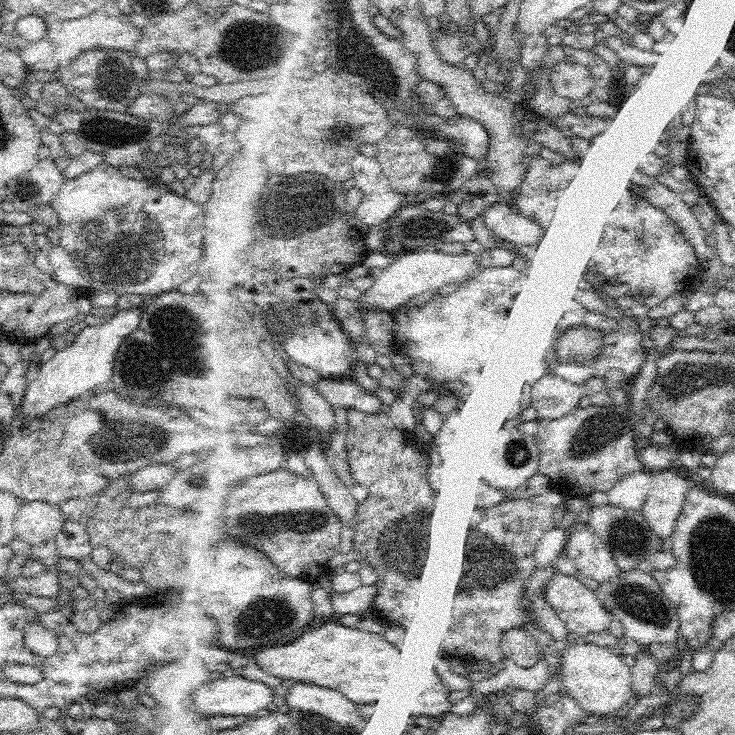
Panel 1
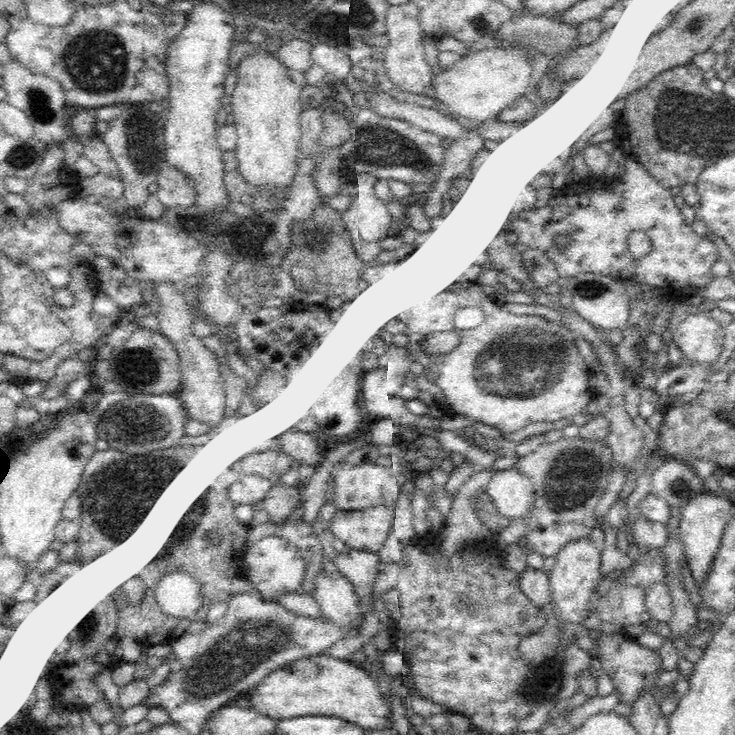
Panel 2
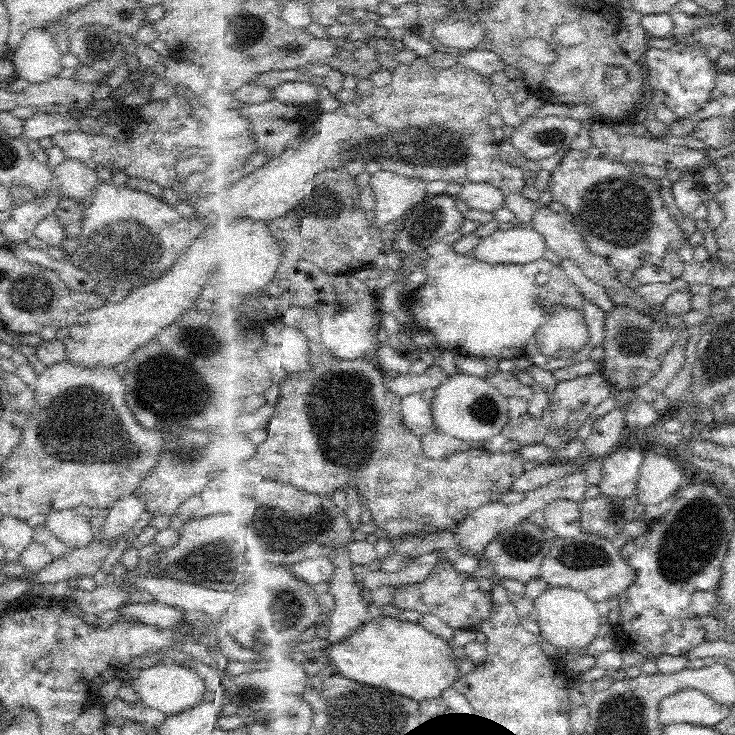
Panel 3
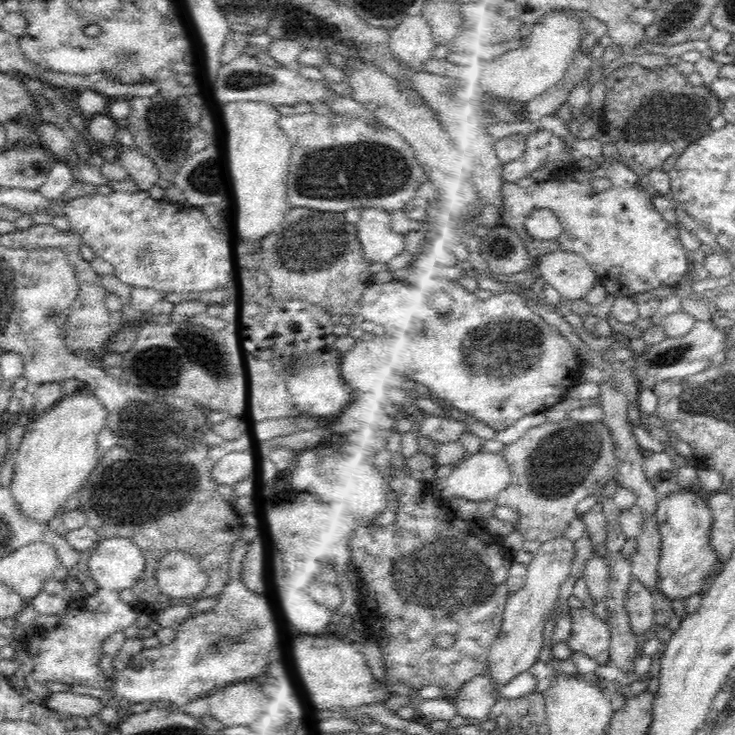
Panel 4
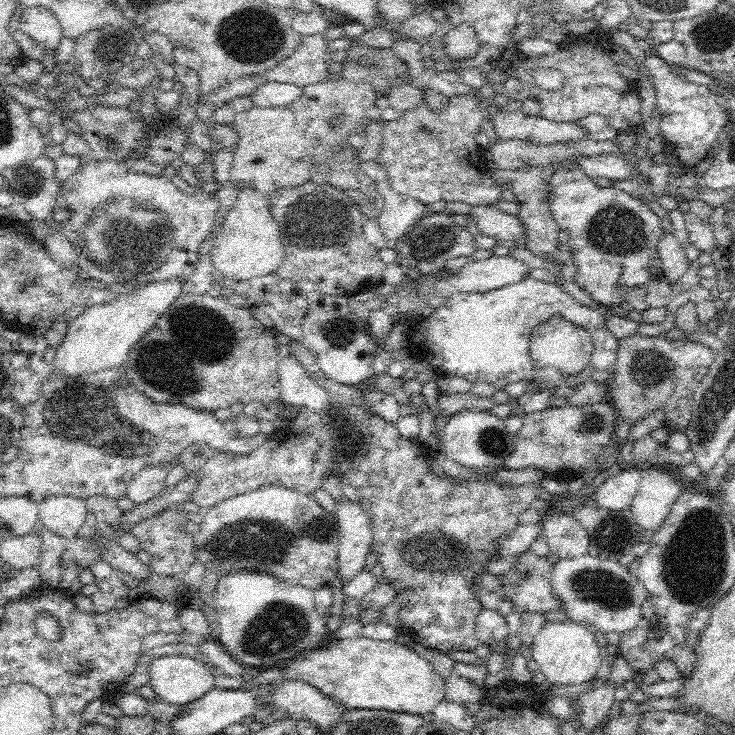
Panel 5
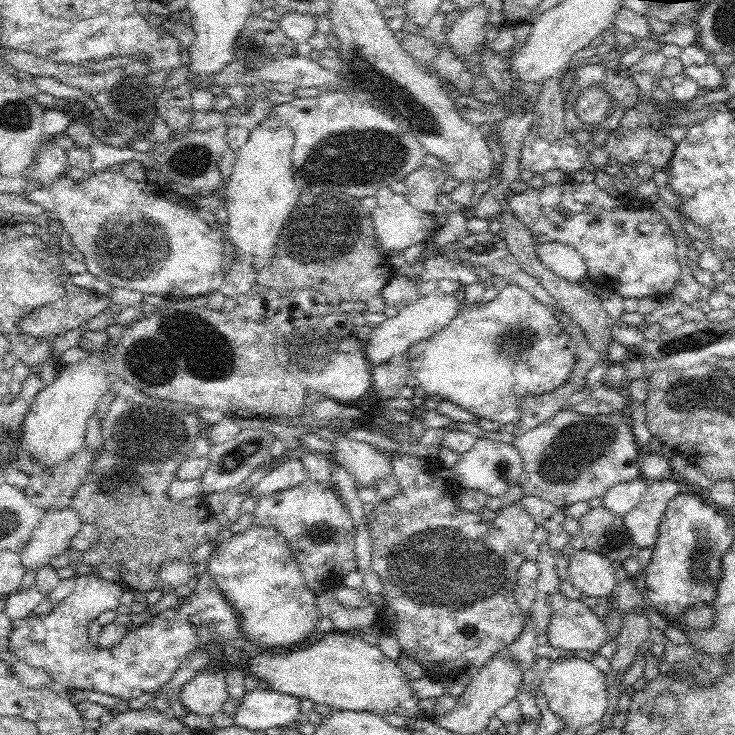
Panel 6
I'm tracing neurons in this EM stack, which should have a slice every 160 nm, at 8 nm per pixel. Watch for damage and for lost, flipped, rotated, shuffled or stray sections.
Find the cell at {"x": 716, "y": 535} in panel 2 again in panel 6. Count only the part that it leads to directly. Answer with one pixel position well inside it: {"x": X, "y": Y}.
{"x": 685, "y": 568}

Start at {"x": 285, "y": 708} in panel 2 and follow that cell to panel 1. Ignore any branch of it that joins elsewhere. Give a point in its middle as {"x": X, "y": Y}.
{"x": 369, "y": 669}

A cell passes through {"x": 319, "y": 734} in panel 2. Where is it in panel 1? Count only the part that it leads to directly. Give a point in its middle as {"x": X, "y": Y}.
{"x": 237, "y": 697}

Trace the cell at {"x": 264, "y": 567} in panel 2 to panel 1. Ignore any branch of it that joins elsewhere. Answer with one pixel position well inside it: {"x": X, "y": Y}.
{"x": 257, "y": 606}

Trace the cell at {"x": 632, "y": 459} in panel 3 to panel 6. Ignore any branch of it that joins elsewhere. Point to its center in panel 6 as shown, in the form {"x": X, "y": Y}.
{"x": 621, "y": 501}

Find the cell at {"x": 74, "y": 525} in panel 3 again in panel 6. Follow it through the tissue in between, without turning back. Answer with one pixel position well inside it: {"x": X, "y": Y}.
{"x": 54, "y": 537}

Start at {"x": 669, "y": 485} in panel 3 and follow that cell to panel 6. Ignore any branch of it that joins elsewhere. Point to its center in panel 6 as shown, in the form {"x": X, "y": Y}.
{"x": 643, "y": 524}

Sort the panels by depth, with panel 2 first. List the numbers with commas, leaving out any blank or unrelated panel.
2, 4, 6, 1, 5, 3

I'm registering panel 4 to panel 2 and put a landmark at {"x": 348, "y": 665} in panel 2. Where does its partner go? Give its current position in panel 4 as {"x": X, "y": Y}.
{"x": 319, "y": 644}

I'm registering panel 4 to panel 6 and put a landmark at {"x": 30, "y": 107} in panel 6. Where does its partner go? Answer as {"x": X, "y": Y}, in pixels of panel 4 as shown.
{"x": 43, "y": 110}

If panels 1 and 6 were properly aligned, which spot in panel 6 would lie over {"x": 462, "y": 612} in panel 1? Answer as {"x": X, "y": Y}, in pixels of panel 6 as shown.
{"x": 445, "y": 612}

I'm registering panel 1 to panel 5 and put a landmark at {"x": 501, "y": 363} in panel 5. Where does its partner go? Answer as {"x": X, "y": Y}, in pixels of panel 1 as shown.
{"x": 483, "y": 347}

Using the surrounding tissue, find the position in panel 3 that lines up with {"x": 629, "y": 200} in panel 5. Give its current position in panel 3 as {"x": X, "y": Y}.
{"x": 630, "y": 183}

